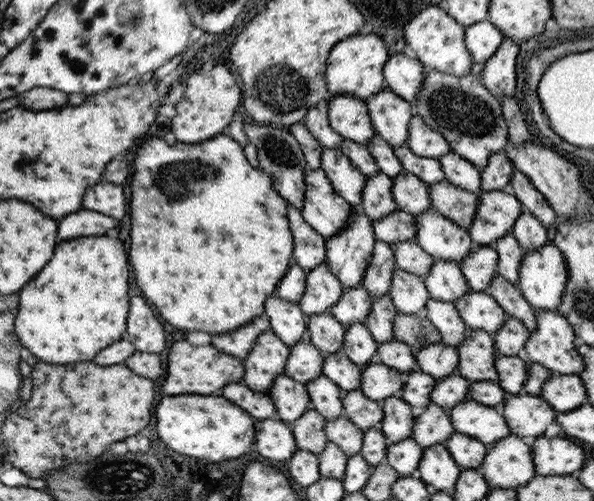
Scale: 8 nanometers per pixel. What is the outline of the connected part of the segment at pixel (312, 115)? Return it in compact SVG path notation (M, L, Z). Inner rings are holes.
M325 98L318 101L311 109L308 109L302 123L310 134L320 142L321 146L328 147L328 149L337 149L343 137L332 131L332 128L328 125L327 113Z

